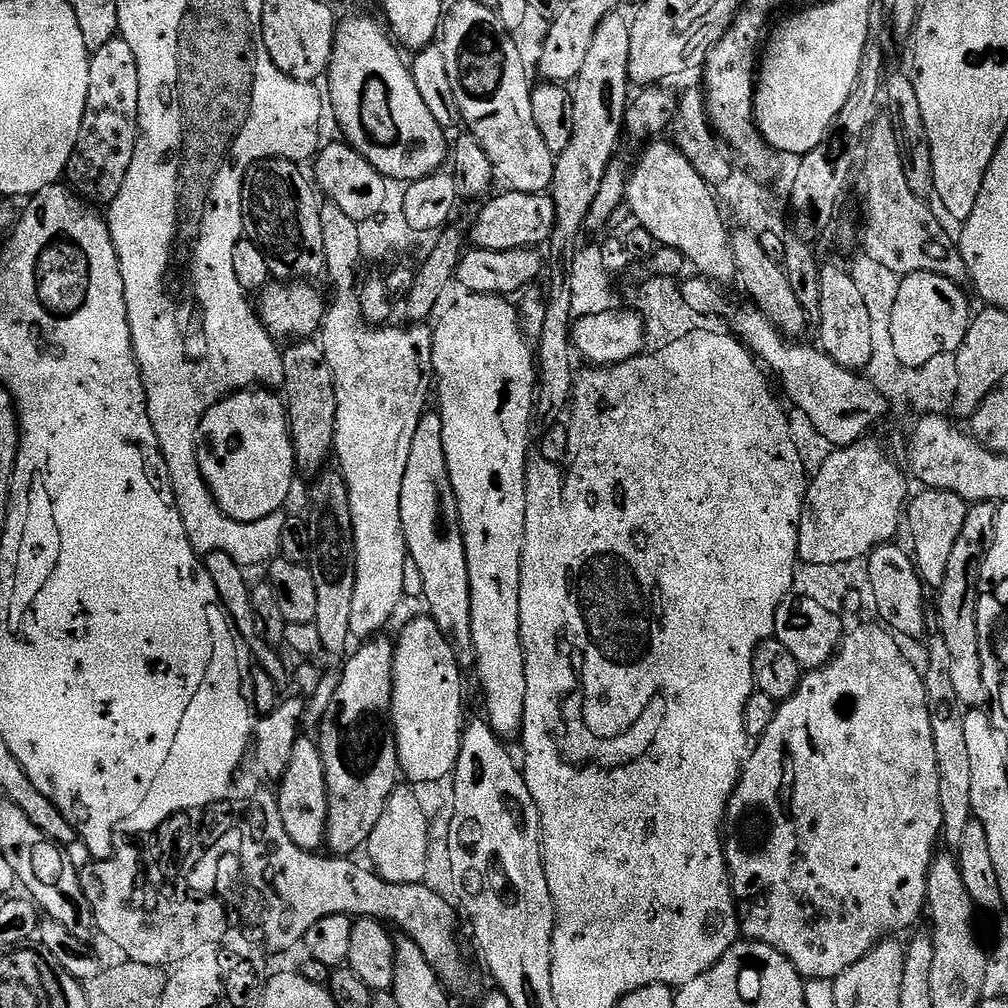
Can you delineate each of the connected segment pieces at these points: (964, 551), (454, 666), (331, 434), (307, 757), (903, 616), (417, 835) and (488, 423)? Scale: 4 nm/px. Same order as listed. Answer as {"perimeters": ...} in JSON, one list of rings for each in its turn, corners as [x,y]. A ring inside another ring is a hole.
{"perimeters":[[[[995,503],[974,504],[966,514],[966,523],[954,551],[950,553],[950,566],[946,566],[946,578],[938,589],[940,596],[940,628],[946,647],[950,649],[950,679],[954,694],[965,710],[980,710],[988,700],[988,684],[984,681],[984,660],[980,657],[980,624],[976,621],[976,600],[978,604],[978,577],[980,564],[990,550],[996,529]]],[[[423,618],[424,620],[412,620],[408,625],[404,628],[404,633],[401,634],[400,640],[397,639],[395,641],[396,645],[396,653],[394,654],[394,666],[392,667],[392,730],[396,733],[396,753],[398,754],[398,758],[400,759],[400,771],[406,777],[409,776],[409,781],[412,784],[433,781],[436,778],[442,778],[443,775],[453,775],[456,770],[456,759],[458,758],[458,754],[460,753],[460,737],[462,735],[462,729],[466,723],[466,715],[464,716],[464,684],[460,681],[460,675],[462,675],[462,669],[458,661],[456,661],[456,655],[454,654],[454,650],[452,647],[446,642],[446,638],[442,638],[442,630],[438,630],[438,626],[431,618]]],[[[292,342],[289,348],[283,349],[284,383],[282,399],[288,414],[288,430],[292,433],[292,449],[296,455],[296,467],[301,473],[316,474],[325,467],[324,464],[334,452],[336,438],[336,402],[334,398],[334,374],[330,370],[330,362],[326,362],[326,354],[316,342]]],[[[306,734],[297,737],[294,750],[290,753],[290,762],[278,781],[278,787],[280,792],[278,788],[275,793],[276,805],[282,814],[282,826],[286,826],[286,834],[290,834],[290,842],[307,852],[323,849],[328,817],[328,791],[320,746],[313,737],[312,740]]],[[[899,543],[880,544],[866,558],[868,584],[874,606],[883,625],[892,629],[897,635],[916,638],[925,635],[926,612],[924,610],[925,585],[917,574],[915,561],[911,553]],[[924,632],[924,633],[923,633]]],[[[398,786],[390,794],[386,806],[382,810],[382,818],[378,818],[378,826],[370,834],[366,845],[366,853],[372,861],[371,867],[377,876],[387,884],[422,884],[428,872],[428,816],[425,805],[418,803],[411,787]]],[[[503,295],[461,296],[453,308],[445,310],[432,334],[434,392],[440,395],[442,446],[446,450],[446,466],[454,486],[466,546],[470,630],[474,634],[472,653],[476,656],[474,673],[484,691],[488,725],[497,736],[509,738],[523,729],[526,706],[526,666],[520,637],[520,567],[526,534],[526,472],[530,463],[528,424],[536,399],[538,360],[521,328],[517,305],[511,299]]]]}

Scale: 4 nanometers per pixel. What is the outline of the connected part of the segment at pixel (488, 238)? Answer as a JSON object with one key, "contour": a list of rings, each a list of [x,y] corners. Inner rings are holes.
{"contour":[[[504,190],[501,196],[496,196],[480,213],[476,216],[476,221],[472,224],[472,236],[470,232],[470,240],[473,245],[477,248],[485,248],[488,251],[510,251],[515,248],[526,248],[526,249],[539,249],[542,246],[547,245],[549,240],[552,238],[552,231],[555,226],[555,203],[552,201],[551,195],[543,192],[535,192],[534,194],[526,194],[525,192],[513,192],[511,190]]]}

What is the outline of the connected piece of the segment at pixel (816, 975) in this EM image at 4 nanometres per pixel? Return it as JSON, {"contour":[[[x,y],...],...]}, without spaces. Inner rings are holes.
{"contour":[[[876,622],[875,624],[864,624],[861,628],[854,629],[853,632],[851,629],[851,631],[845,635],[830,663],[823,668],[811,669],[811,671],[801,679],[796,693],[777,707],[774,722],[770,722],[766,734],[759,736],[755,741],[754,747],[747,753],[744,766],[740,770],[740,778],[736,782],[736,788],[732,792],[732,797],[728,800],[726,835],[723,837],[724,857],[728,863],[728,879],[732,881],[732,895],[735,896],[738,901],[738,916],[743,935],[747,937],[747,939],[758,941],[760,944],[765,944],[771,948],[777,948],[779,952],[800,971],[800,975],[804,977],[805,981],[835,981],[836,977],[841,976],[846,970],[850,970],[850,966],[854,966],[854,962],[858,962],[862,959],[875,944],[880,943],[882,940],[895,937],[897,934],[900,934],[896,932],[902,931],[903,928],[910,927],[919,916],[922,916],[926,908],[926,878],[930,870],[932,857],[935,856],[938,851],[936,840],[938,844],[943,830],[942,806],[939,805],[939,798],[941,796],[940,767],[938,766],[938,758],[934,754],[934,730],[930,730],[930,710],[926,706],[926,686],[924,685],[923,675],[919,667],[916,669],[915,666],[904,657],[904,652],[900,649],[898,641],[900,640],[897,639],[887,627],[881,626]]]}

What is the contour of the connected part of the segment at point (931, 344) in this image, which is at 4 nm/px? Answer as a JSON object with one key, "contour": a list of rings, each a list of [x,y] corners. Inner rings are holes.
{"contour":[[[917,270],[903,277],[894,301],[890,333],[898,362],[905,369],[922,367],[930,358],[943,352],[956,352],[968,333],[970,311],[959,283],[947,280],[938,272]]]}

